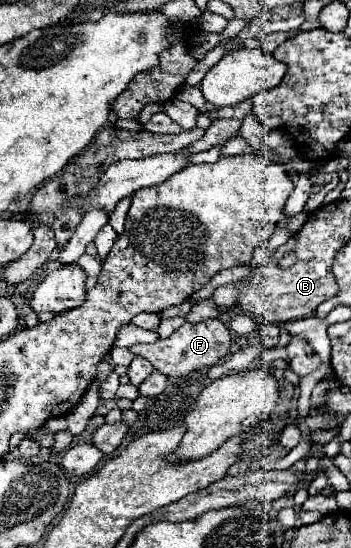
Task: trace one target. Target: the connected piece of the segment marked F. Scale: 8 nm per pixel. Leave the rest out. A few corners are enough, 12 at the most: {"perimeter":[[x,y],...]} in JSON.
{"perimeter":[[220,319],[184,323],[130,351],[168,377],[216,365],[230,351]]}

